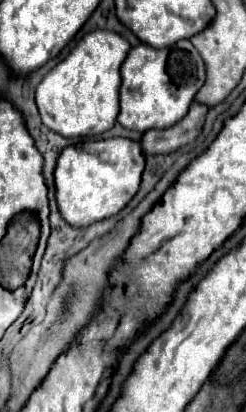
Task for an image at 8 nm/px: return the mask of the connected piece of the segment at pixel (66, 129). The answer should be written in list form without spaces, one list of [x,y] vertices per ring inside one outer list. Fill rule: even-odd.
[[[93,30],[59,62],[37,86],[37,106],[43,124],[61,136],[101,134],[109,130],[119,114],[119,68],[129,52],[129,42],[111,30]]]

